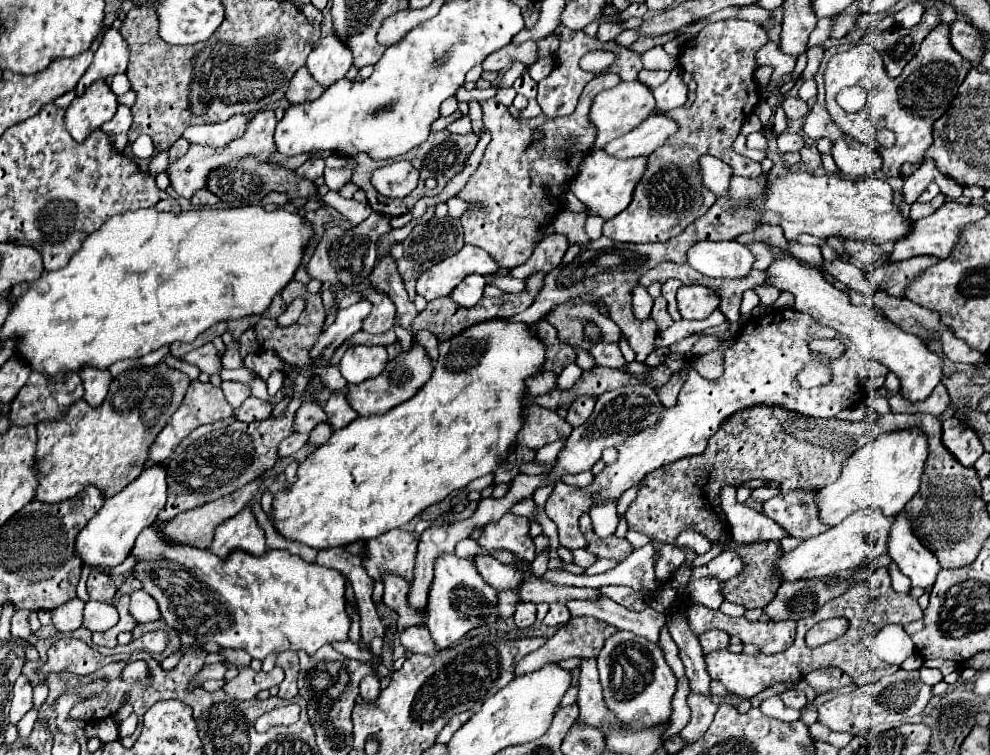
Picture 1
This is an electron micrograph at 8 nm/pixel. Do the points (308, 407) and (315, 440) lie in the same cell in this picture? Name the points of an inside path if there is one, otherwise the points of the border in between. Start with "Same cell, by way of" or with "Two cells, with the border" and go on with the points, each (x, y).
Two cells, with the border (309, 434), (315, 428), (315, 425), (328, 421)

